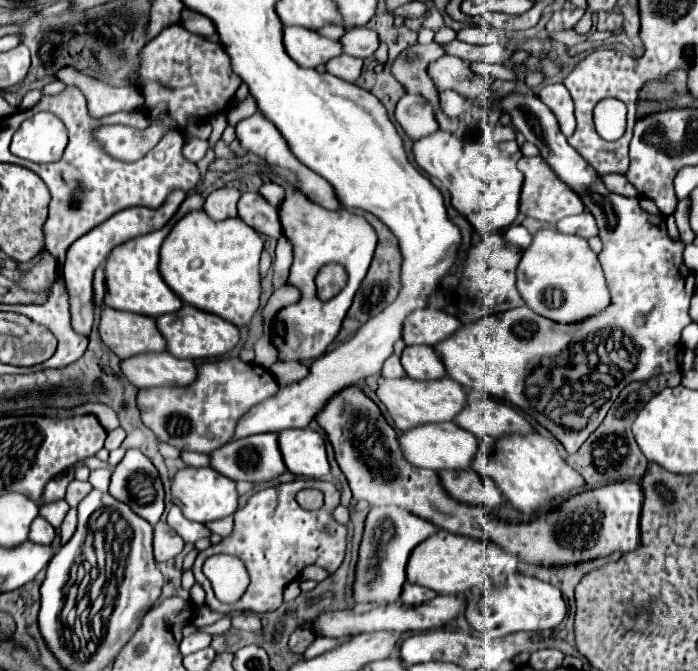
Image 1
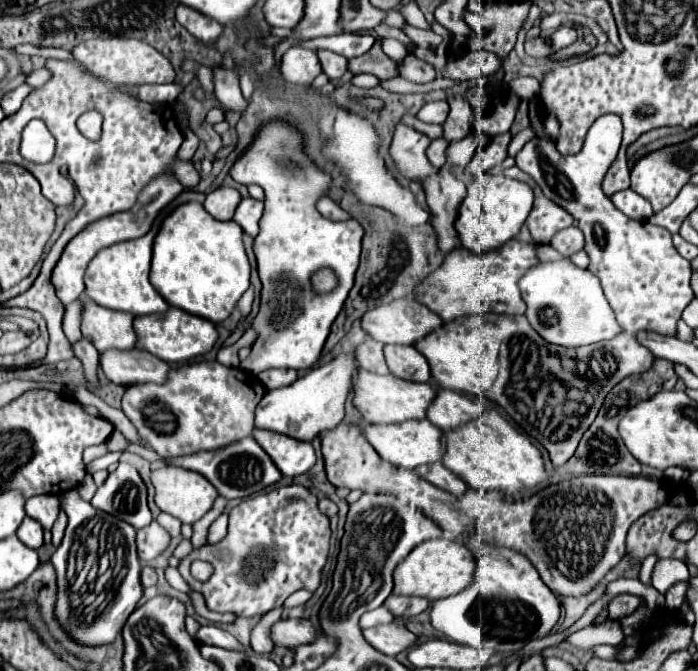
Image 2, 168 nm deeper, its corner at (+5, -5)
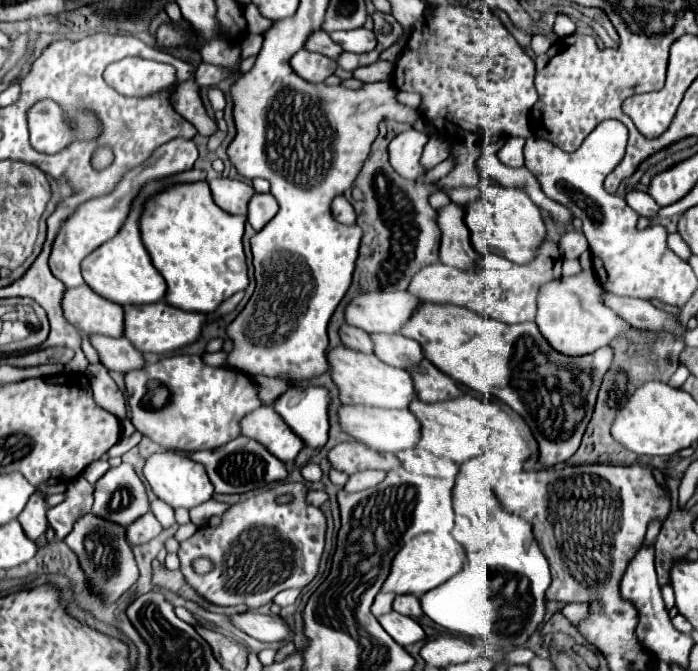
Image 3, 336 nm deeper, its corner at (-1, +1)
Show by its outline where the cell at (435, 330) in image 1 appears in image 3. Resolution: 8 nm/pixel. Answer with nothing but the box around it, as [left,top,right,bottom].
[344,291,420,333]

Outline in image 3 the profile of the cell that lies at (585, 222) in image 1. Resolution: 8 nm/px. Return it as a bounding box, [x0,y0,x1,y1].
[560,231,588,259]

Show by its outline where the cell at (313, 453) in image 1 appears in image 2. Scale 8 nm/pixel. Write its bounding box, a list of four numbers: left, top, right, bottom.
[252,429,316,477]

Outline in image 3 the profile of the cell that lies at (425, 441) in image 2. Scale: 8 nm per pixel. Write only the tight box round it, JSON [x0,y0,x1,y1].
[338,405,420,451]

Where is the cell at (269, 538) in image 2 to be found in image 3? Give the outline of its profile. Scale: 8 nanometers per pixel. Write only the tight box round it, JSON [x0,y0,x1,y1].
[180,483,326,609]

